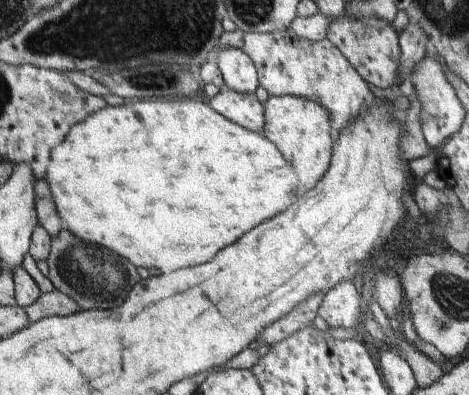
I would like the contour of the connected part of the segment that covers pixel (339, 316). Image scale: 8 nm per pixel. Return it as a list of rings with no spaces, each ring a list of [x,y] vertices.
[[[342,282],[334,290],[330,290],[328,294],[324,295],[317,314],[325,320],[330,329],[340,327],[357,328],[358,323],[363,318],[362,313],[360,313],[360,308],[362,308],[362,294],[358,292],[358,289],[354,282]]]

